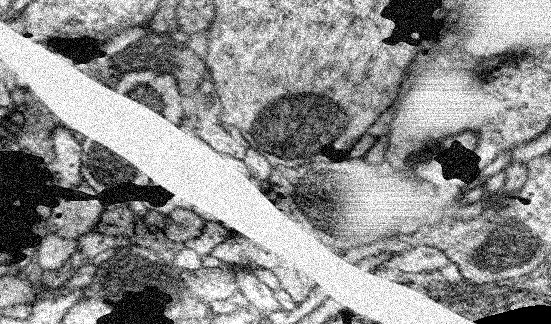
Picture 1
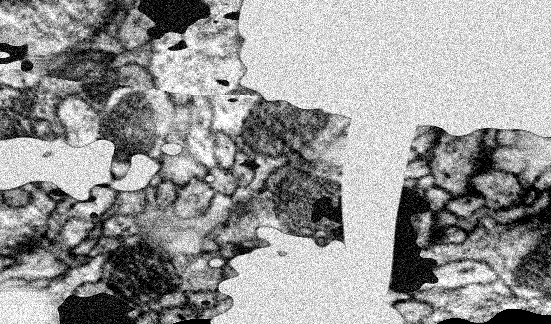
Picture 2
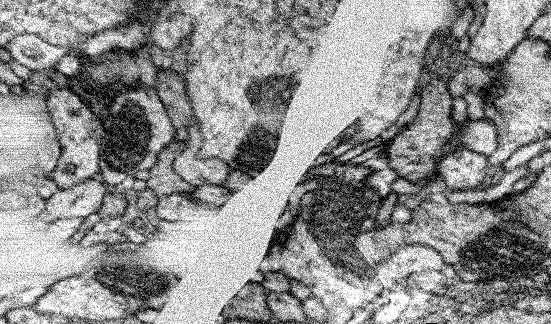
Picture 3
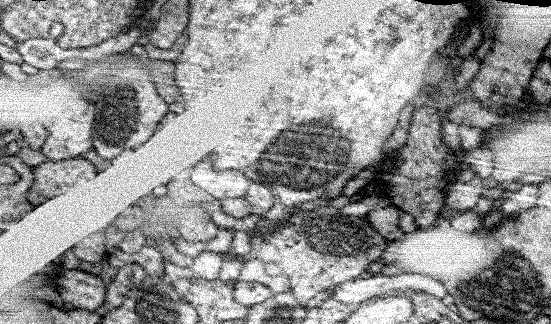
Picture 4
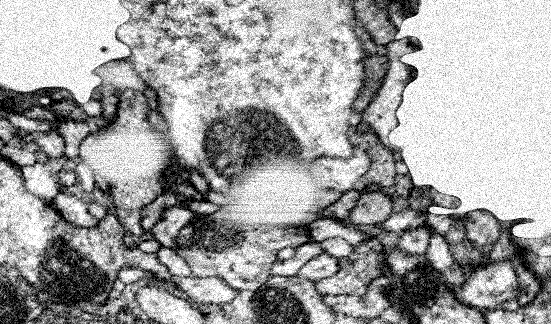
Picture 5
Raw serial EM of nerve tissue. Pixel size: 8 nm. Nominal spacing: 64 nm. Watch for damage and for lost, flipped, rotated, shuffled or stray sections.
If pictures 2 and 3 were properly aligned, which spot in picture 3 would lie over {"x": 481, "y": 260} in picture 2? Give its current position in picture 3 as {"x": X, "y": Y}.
{"x": 430, "y": 244}

